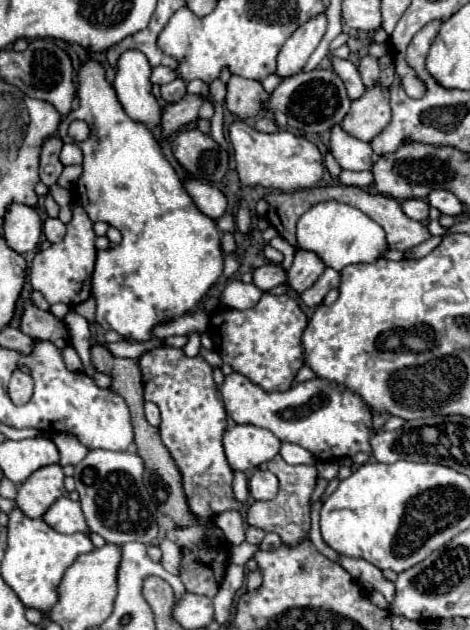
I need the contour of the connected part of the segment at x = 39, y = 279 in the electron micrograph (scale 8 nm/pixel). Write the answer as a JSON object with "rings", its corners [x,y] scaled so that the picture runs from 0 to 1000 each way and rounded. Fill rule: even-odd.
{"rings":[[[170,325],[153,329],[153,351],[140,357],[140,376],[128,386],[115,386],[102,395],[85,395],[64,424],[64,449],[77,462],[85,462],[98,478],[166,484],[191,471],[196,462],[196,433],[204,414],[204,370],[196,363],[196,351]]]}

